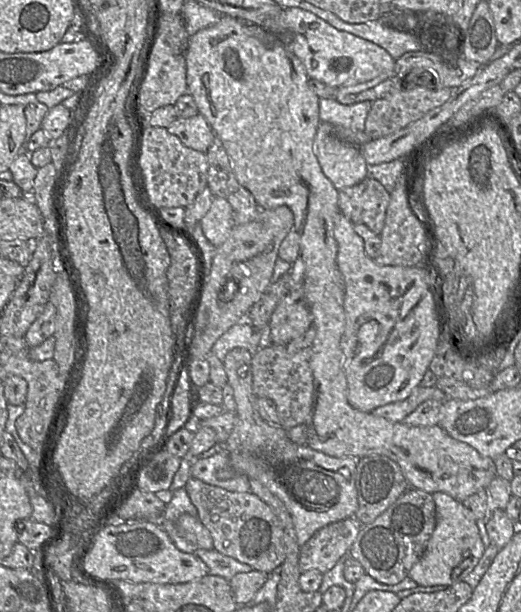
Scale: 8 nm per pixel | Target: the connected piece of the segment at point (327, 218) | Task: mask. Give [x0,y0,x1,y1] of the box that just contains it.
[185,16,497,502]

